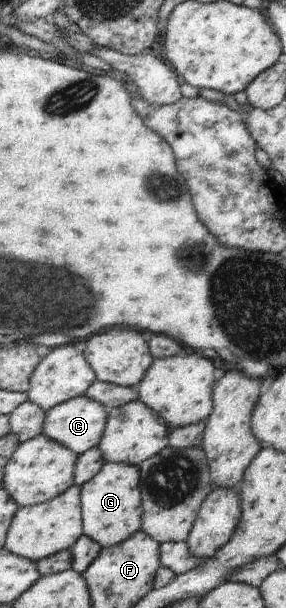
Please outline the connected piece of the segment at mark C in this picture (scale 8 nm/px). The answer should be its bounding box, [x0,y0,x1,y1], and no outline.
[44,396,108,457]

